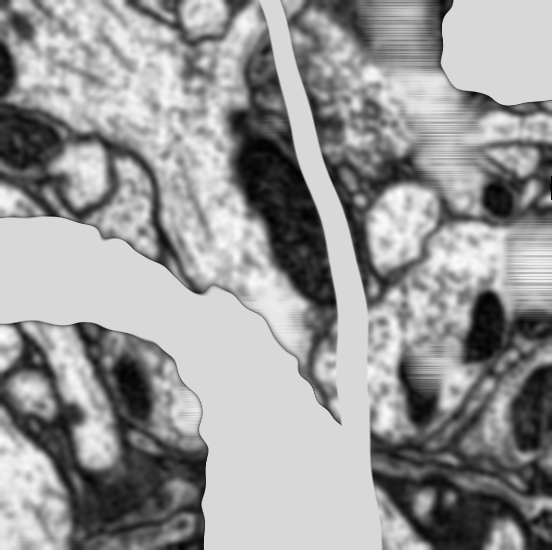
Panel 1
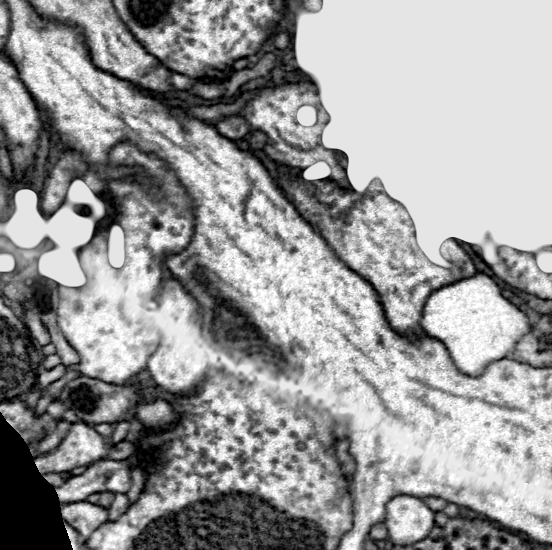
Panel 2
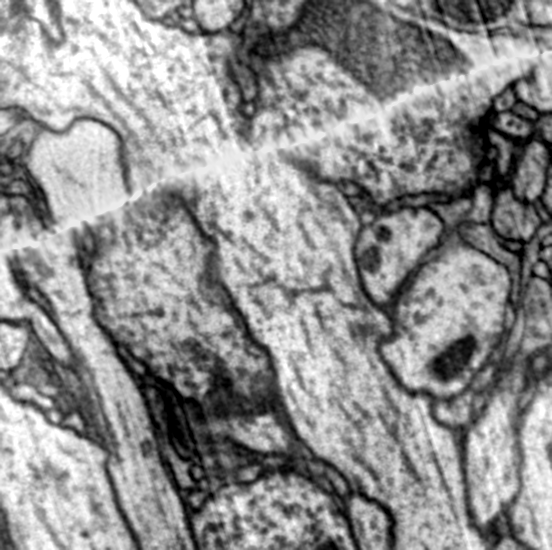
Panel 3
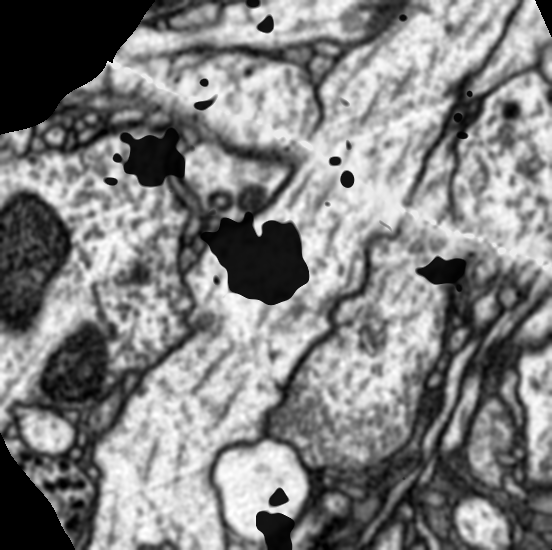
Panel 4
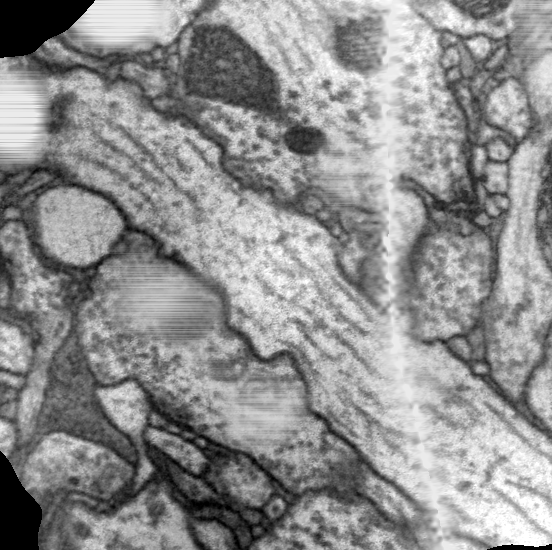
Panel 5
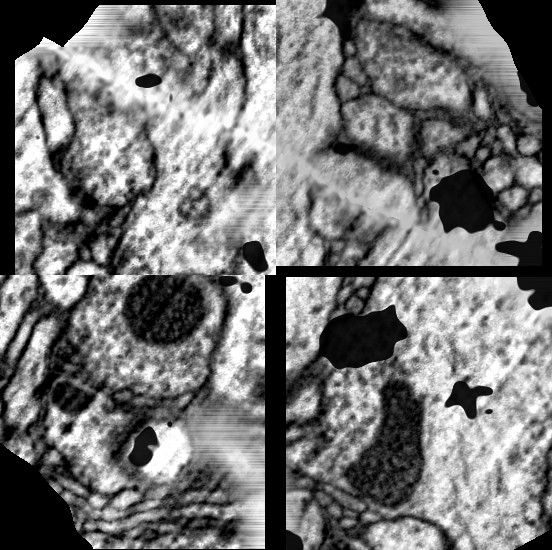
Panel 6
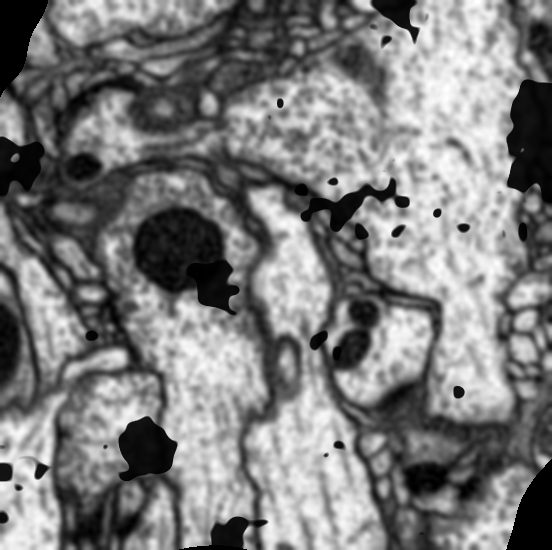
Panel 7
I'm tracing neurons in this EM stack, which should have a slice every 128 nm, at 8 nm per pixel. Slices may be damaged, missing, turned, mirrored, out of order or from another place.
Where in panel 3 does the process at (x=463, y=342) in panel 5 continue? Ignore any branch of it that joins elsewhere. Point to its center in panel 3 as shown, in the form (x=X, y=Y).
(x=456, y=413)

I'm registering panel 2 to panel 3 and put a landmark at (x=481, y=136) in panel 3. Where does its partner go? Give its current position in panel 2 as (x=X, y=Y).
(x=131, y=460)

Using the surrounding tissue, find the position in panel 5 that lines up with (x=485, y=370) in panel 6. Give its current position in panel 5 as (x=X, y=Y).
(x=363, y=71)

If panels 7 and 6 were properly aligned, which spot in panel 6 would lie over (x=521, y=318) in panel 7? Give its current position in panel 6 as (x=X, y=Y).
(x=508, y=193)

